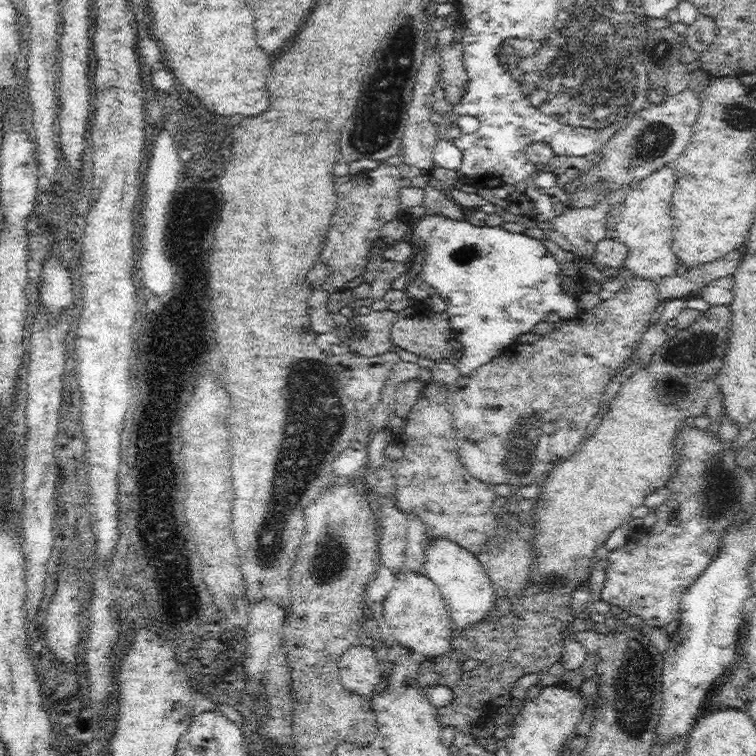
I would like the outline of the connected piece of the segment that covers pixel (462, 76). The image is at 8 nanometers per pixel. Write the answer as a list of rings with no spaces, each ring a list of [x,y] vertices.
[[[457,38],[441,50],[442,74],[440,88],[445,92],[445,97],[452,106],[462,102],[465,92],[469,87],[469,78],[462,64],[463,44]]]

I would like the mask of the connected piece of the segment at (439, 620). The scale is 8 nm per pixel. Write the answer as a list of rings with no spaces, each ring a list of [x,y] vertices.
[[[418,573],[396,576],[394,587],[385,598],[383,614],[392,630],[395,644],[412,653],[418,652],[434,661],[440,660],[448,652],[452,652],[452,638],[460,634],[448,614],[442,595],[436,585],[426,576]]]

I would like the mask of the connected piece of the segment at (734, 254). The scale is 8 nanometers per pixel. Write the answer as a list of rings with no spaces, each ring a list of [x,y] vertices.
[[[747,240],[742,247],[727,252],[719,261],[698,266],[694,270],[680,270],[675,276],[661,277],[657,286],[658,295],[662,300],[687,299],[697,295],[711,282],[729,276],[734,277],[749,250]]]

